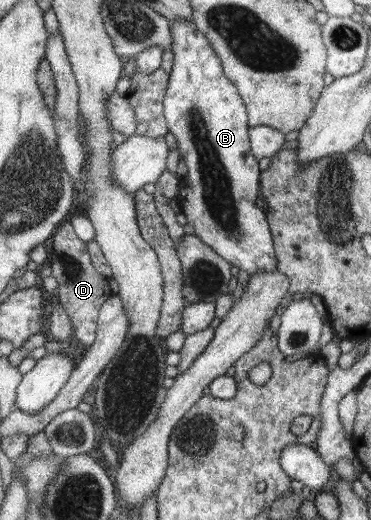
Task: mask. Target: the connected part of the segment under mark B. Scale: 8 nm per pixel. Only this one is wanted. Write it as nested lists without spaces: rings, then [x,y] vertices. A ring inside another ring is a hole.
[[[174,19],[170,22],[173,44],[173,68],[169,72],[169,81],[164,96],[164,117],[168,132],[175,136],[183,162],[188,166],[185,182],[181,184],[174,205],[184,212],[187,222],[193,225],[197,235],[221,258],[224,258],[234,271],[246,270],[249,276],[265,272],[275,272],[278,267],[276,250],[273,250],[271,233],[265,212],[257,208],[255,200],[259,194],[259,167],[257,157],[251,154],[247,130],[247,108],[238,92],[238,87],[225,76],[222,60],[214,51],[209,38],[197,28],[192,20]]]

